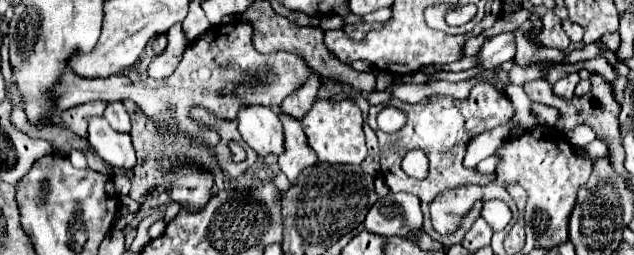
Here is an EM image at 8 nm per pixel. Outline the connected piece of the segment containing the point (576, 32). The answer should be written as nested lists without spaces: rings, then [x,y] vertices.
[[[564,18],[564,20],[562,20],[562,28],[564,28],[564,32],[568,34],[568,38],[570,38],[574,44],[583,41],[584,28],[582,28],[582,26],[578,26],[578,24],[570,22],[568,18]]]

